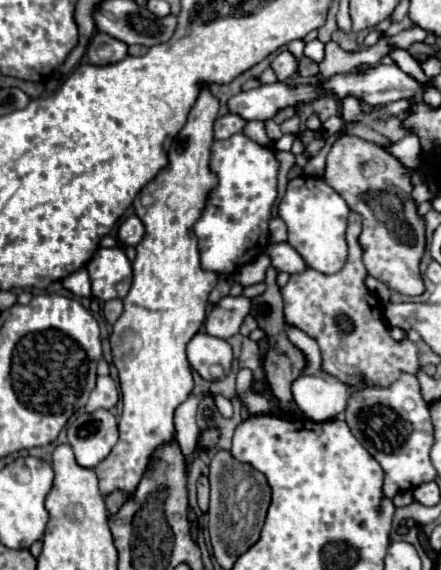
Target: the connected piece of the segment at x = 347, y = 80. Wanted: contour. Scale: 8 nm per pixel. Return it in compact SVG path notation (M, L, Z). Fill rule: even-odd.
M379 64L377 68L369 68L369 70L361 68L361 70L355 70L355 72L349 72L349 74L335 74L327 82L321 82L321 90L329 92L329 94L335 94L339 98L345 98L345 96L351 94L355 98L367 100L367 104L383 106L383 104L389 104L389 102L395 102L395 100L401 100L401 98L423 96L425 84L421 84L413 76L405 74L397 64L391 64L391 66Z

